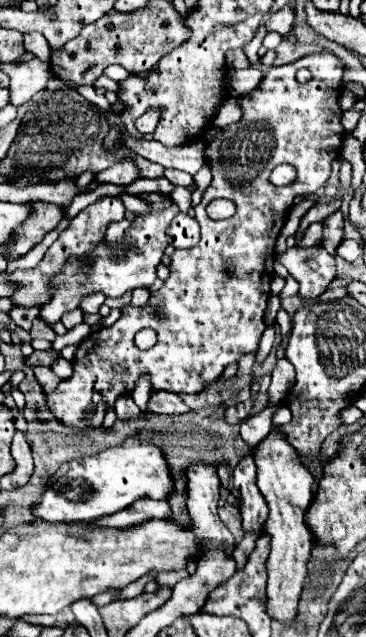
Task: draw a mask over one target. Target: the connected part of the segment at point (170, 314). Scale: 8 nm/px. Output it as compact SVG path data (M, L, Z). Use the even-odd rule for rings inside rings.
M316 52L308 54L292 64L284 64L278 68L270 68L258 88L250 94L238 98L238 106L242 110L242 118L238 124L224 126L216 138L204 148L206 164L212 172L212 182L202 194L202 202L194 208L196 220L200 224L202 238L190 250L174 250L170 256L170 276L162 284L158 292L154 292L144 308L136 308L132 304L122 308L122 316L110 328L92 332L88 338L82 340L78 352L74 356L74 372L70 378L60 380L58 388L48 394L46 404L50 412L68 426L88 428L100 426L104 414L114 408L118 396L130 396L134 390L136 380L142 374L150 376L152 392L166 390L166 392L186 392L196 394L208 382L214 382L222 370L230 362L238 362L244 354L254 354L258 350L258 342L262 338L264 326L264 310L270 298L270 280L274 276L274 244L276 238L286 222L288 210L292 200L306 192L316 192L326 184L330 178L332 162L338 158L338 150L342 148L344 140L344 126L340 124L342 108L338 106L338 96L342 90L342 74L344 64L332 52ZM298 68L308 68L314 76L306 84L296 82ZM278 164L292 164L296 168L296 180L288 186L274 186L270 184L268 176ZM214 198L228 198L236 204L236 214L228 220L210 220L206 216L206 206ZM142 328L152 328L158 334L158 342L150 350L136 350L134 336ZM100 392L102 400L98 404L96 414L88 420L82 420L84 410L92 402L92 394Z

